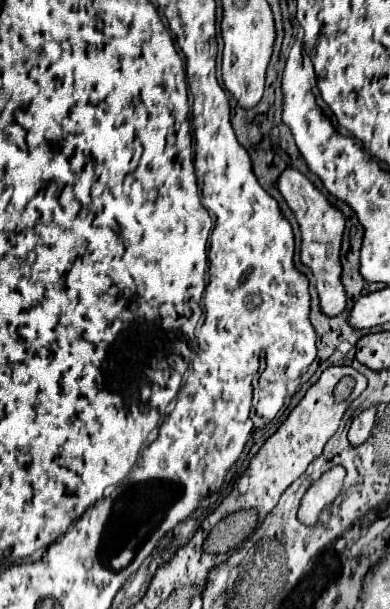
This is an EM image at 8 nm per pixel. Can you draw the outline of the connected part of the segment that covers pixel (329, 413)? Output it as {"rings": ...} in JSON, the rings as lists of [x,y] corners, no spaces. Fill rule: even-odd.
{"rings":[[[345,365],[327,367],[321,373],[321,377],[317,379],[317,383],[313,383],[309,387],[305,397],[297,405],[297,409],[293,409],[289,413],[289,417],[281,423],[281,427],[263,443],[263,447],[251,459],[251,465],[245,471],[245,475],[247,475],[247,489],[245,489],[243,497],[235,499],[237,501],[235,509],[255,507],[255,509],[259,509],[259,521],[261,521],[277,505],[281,493],[299,477],[299,473],[305,471],[309,467],[309,463],[323,453],[323,447],[329,441],[329,437],[337,431],[343,413],[347,411],[351,401],[357,399],[365,391],[365,387],[367,387],[367,379],[357,369],[345,367]],[[343,375],[353,375],[355,377],[355,389],[349,395],[349,399],[337,403],[335,397],[333,397],[333,387],[337,385],[337,381]]]}

